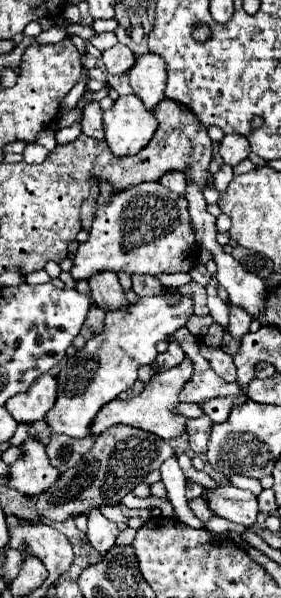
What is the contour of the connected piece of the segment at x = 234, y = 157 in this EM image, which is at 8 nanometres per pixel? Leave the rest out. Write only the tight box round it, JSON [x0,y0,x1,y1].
[220,134,250,166]

